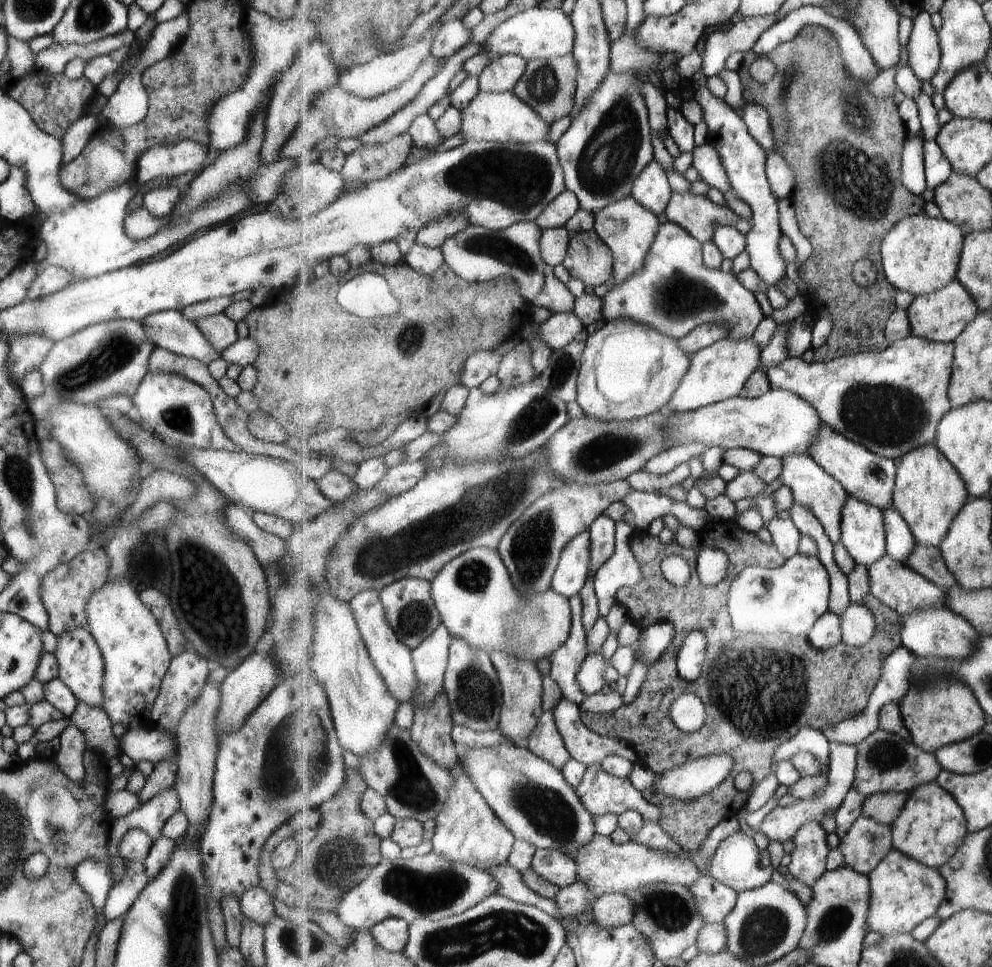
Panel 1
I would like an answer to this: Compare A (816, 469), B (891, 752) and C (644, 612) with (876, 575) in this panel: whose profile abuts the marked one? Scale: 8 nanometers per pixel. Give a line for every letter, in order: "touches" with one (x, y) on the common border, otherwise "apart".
A: apart
B: apart
C: touches (886, 604)

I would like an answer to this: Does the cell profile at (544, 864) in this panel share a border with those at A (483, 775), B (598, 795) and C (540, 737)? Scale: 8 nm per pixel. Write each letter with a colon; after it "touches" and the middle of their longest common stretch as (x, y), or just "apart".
A: touches (557, 850)
B: apart
C: apart

